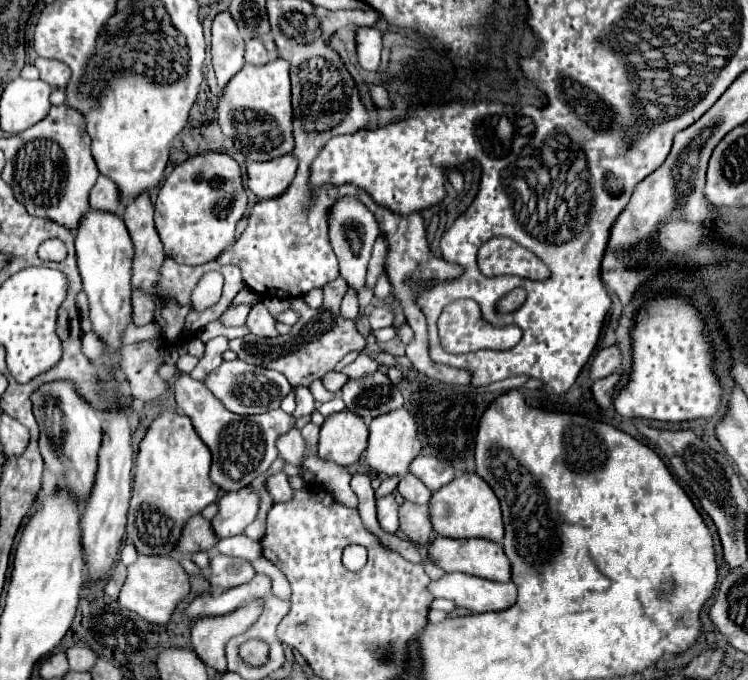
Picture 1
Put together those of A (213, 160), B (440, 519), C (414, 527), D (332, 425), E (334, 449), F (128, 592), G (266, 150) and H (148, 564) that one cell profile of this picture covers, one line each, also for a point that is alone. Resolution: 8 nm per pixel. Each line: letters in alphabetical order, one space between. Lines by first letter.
A
B
C
D E
F H
G

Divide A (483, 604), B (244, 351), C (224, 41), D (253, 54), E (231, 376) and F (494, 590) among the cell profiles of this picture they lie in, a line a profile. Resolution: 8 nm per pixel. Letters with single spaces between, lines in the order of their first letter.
A F
B
C
D
E

